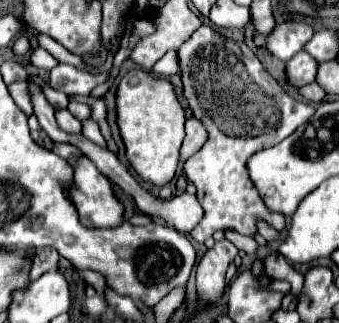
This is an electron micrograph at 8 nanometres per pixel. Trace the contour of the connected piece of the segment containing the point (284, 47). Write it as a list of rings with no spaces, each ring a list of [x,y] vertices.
[[[281,22],[277,24],[271,34],[265,36],[265,48],[275,58],[287,62],[293,54],[303,50],[303,46],[311,40],[313,30],[305,22]]]

